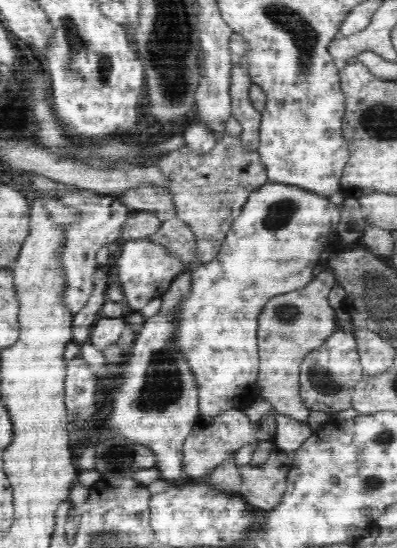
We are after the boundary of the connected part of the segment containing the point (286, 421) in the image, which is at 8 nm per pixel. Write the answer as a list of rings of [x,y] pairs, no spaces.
[[[270,405],[270,411],[274,413],[277,423],[272,442],[278,449],[292,455],[292,452],[295,452],[312,435],[313,431],[307,423],[300,423],[285,415],[278,415],[273,411],[272,405]]]

